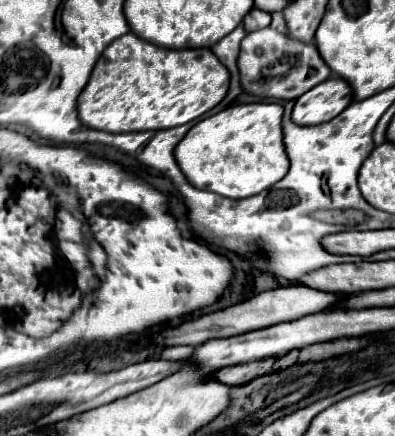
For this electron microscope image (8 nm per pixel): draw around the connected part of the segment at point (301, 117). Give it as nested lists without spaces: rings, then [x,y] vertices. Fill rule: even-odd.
[[[329,77],[303,93],[293,107],[291,121],[297,125],[319,125],[337,117],[353,101],[351,87],[345,79]]]

